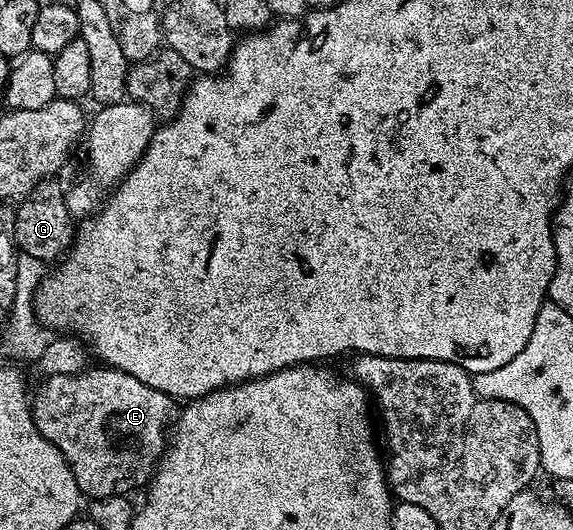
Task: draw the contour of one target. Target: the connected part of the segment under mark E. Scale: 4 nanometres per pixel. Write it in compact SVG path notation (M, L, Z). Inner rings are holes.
M101 364L98 367L98 370L89 368L76 374L50 373L49 379L38 388L37 395L34 393L31 398L34 424L59 452L63 452L82 495L89 500L128 495L129 490L144 487L152 479L163 453L161 437L167 434L165 417L175 406L174 399L143 384L143 380L135 380L135 376L113 366Z

